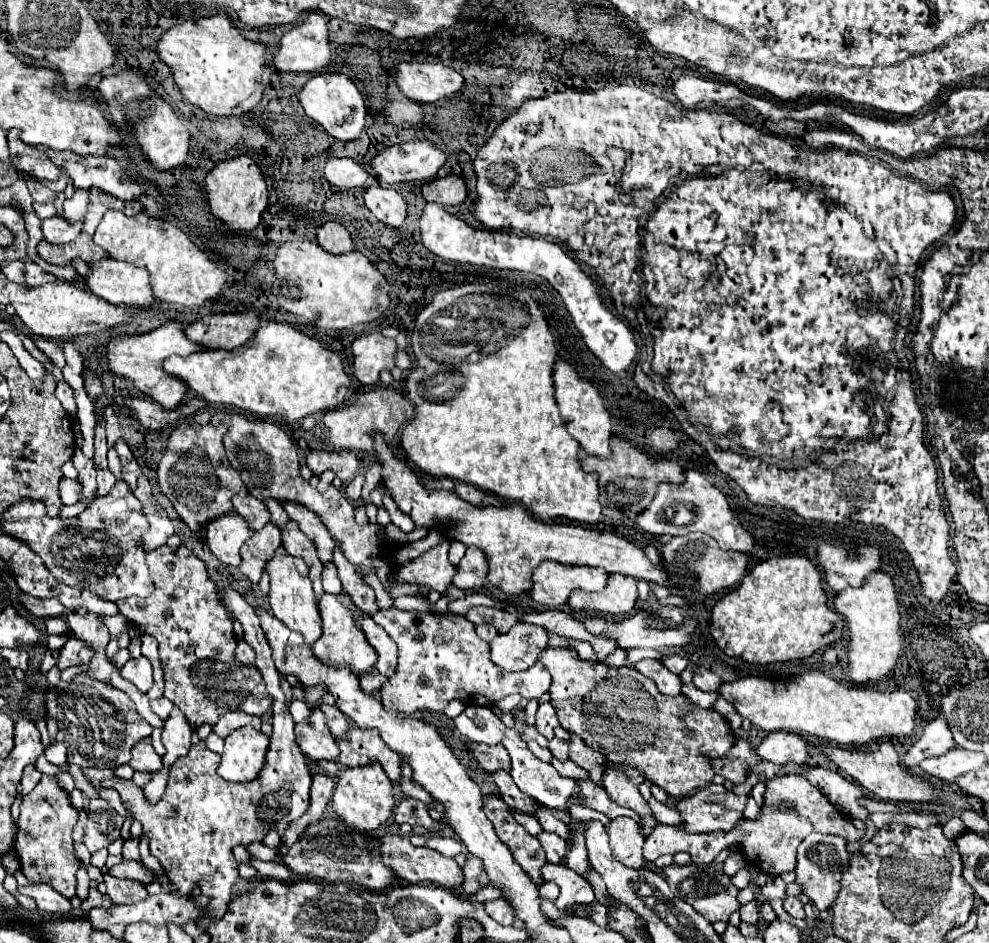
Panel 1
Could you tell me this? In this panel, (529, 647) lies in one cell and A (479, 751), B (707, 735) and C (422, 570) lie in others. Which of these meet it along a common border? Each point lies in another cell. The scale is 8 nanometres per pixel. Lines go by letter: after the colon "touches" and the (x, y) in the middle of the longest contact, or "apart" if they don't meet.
A: apart
B: touches (541, 653)
C: apart

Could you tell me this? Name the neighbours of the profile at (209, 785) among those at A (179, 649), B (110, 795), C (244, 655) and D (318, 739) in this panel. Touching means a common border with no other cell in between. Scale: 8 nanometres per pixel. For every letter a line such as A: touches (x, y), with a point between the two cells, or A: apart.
A: touches (264, 685)
B: touches (119, 796)
C: touches (252, 647)
D: touches (298, 745)

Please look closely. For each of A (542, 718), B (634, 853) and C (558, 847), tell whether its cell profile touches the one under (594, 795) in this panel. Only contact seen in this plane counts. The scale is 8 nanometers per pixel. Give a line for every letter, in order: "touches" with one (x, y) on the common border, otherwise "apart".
A: apart
B: touches (626, 816)
C: apart

